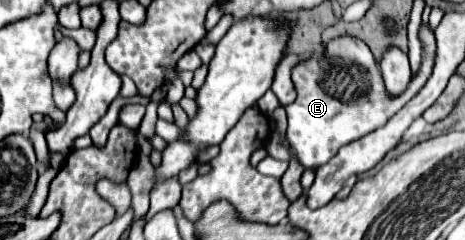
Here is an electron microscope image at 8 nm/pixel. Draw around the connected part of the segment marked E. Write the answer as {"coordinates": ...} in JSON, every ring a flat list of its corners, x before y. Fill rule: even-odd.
{"coordinates":[[429,27,419,29,419,39,423,43,423,51,427,51,427,57,423,57,421,71,417,73,417,77,411,79,409,89,405,89,401,97,389,97,385,93,379,65,369,53,369,47,355,37,347,39,343,45,339,43,341,57,333,57,333,51,337,49,333,49,333,41,331,41,327,45,327,53,321,59,305,61,293,69,293,85,295,85,297,98,287,105,287,119,289,119,287,143,289,143,291,157,297,159,303,165,303,169,315,171,319,165,327,163,333,155,337,155,341,145,347,145,349,141,355,141,361,135,373,131,373,123,377,129,377,121,379,127,385,125,385,121,393,117,393,113,397,113,401,105,405,105,413,95,417,95,417,91,425,85,433,69,433,57,435,57,435,41],[323,81,329,81,329,87,323,87]]}

